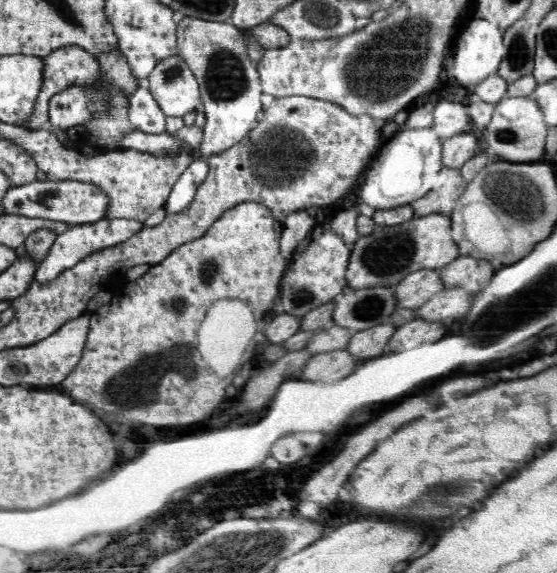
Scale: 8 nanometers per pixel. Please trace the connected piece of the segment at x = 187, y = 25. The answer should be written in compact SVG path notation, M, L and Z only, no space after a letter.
M185 16L177 24L178 55L193 71L199 83L206 121L200 147L192 148L193 159L209 157L238 145L254 129L263 111L262 86L255 63L247 54L249 37L258 40L264 49L280 49L291 42L291 35L279 25L262 23L252 28L238 28L230 20L204 21Z

